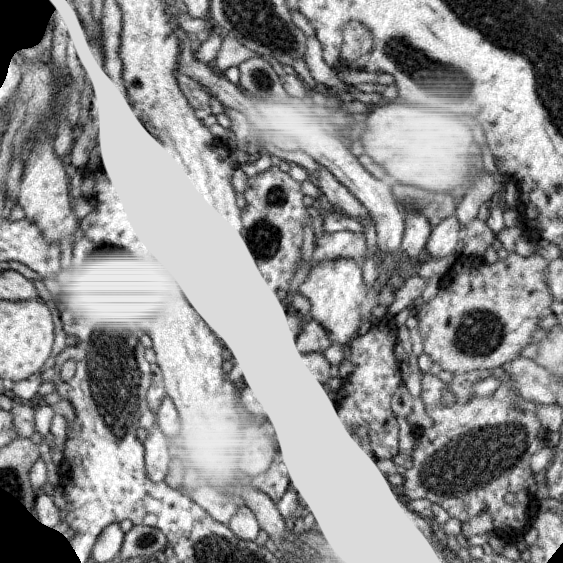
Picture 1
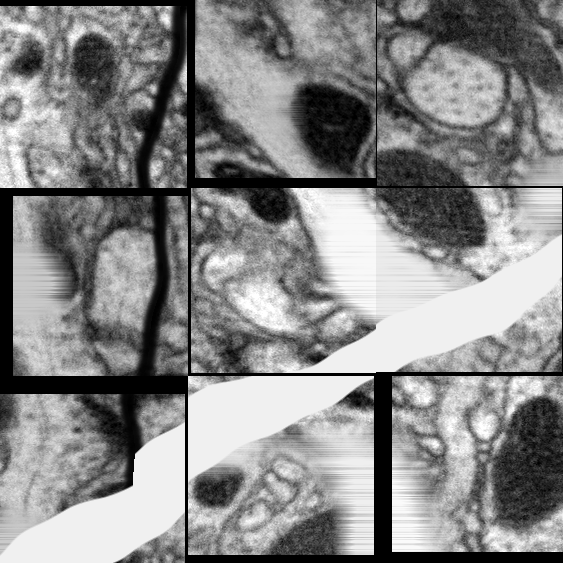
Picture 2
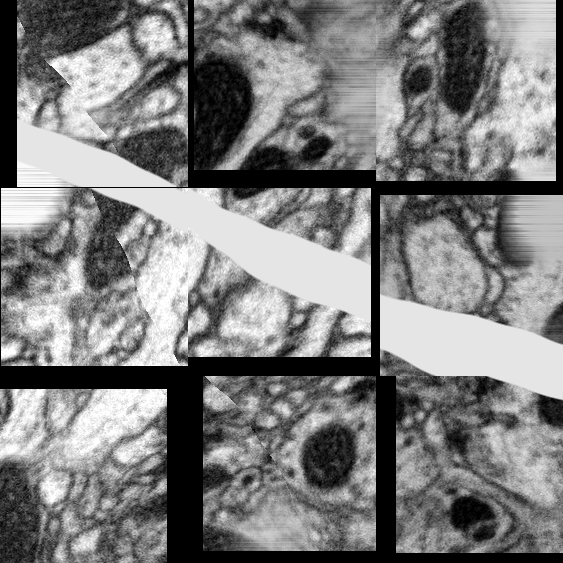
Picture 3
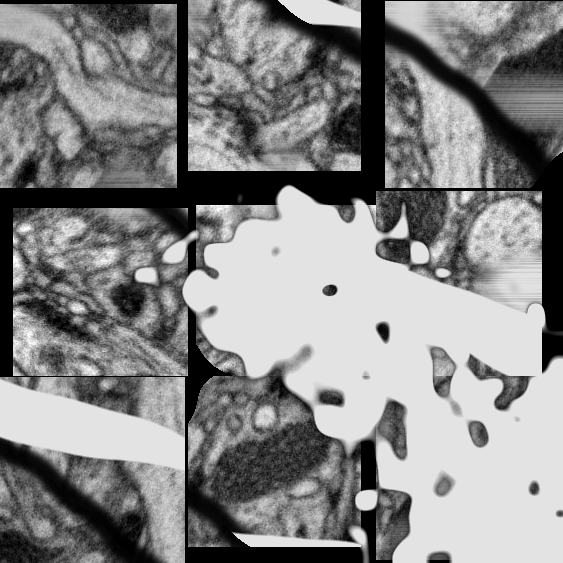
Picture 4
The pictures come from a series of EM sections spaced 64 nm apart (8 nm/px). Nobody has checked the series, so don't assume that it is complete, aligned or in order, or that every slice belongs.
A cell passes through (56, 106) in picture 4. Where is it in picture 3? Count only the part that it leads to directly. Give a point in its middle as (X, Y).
(132, 453)

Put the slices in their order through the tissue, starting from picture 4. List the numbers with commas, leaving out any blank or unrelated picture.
4, 2, 1, 3

